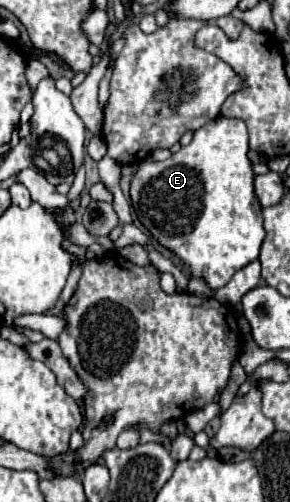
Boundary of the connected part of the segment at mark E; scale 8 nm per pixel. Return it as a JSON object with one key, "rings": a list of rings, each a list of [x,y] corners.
{"rings":[[[222,116],[222,128],[220,128],[218,124],[214,124],[214,122],[208,122],[206,126],[198,128],[198,130],[194,132],[194,138],[192,138],[192,142],[190,142],[188,146],[182,146],[182,148],[180,148],[176,154],[172,154],[168,160],[164,160],[164,162],[140,162],[138,172],[134,174],[134,180],[132,180],[132,186],[130,186],[132,206],[134,206],[134,210],[136,210],[138,218],[140,218],[140,222],[150,230],[150,234],[152,234],[154,238],[158,238],[160,244],[164,244],[166,248],[170,248],[194,276],[206,278],[208,286],[214,288],[214,290],[222,288],[222,286],[232,278],[232,274],[234,274],[236,270],[240,270],[242,266],[246,266],[246,264],[250,264],[252,260],[258,258],[262,240],[264,240],[264,236],[266,236],[264,226],[262,226],[262,206],[260,206],[258,196],[256,196],[256,192],[254,192],[254,170],[252,170],[252,162],[250,162],[250,158],[248,158],[248,150],[250,150],[250,146],[248,146],[248,130],[246,130],[246,124],[244,124],[242,120],[238,120],[238,118],[226,118],[226,116]]]}

